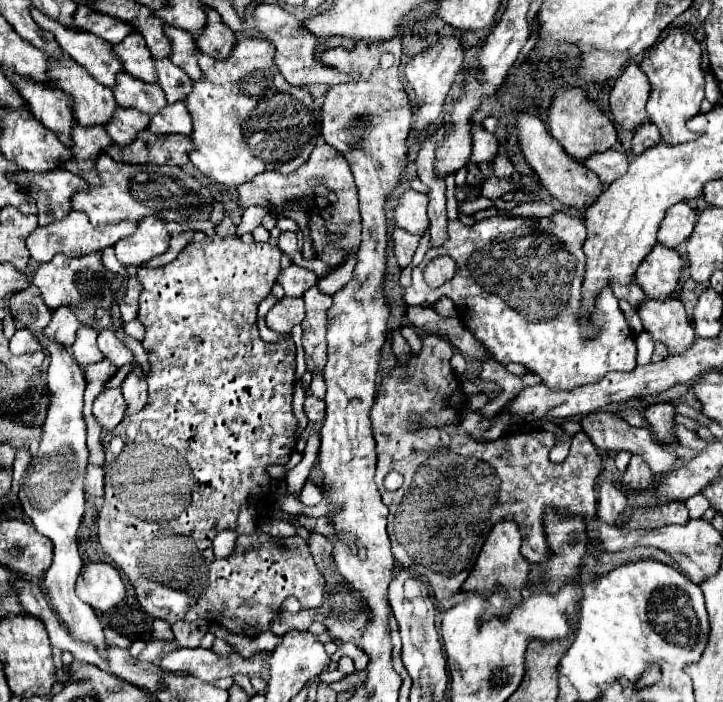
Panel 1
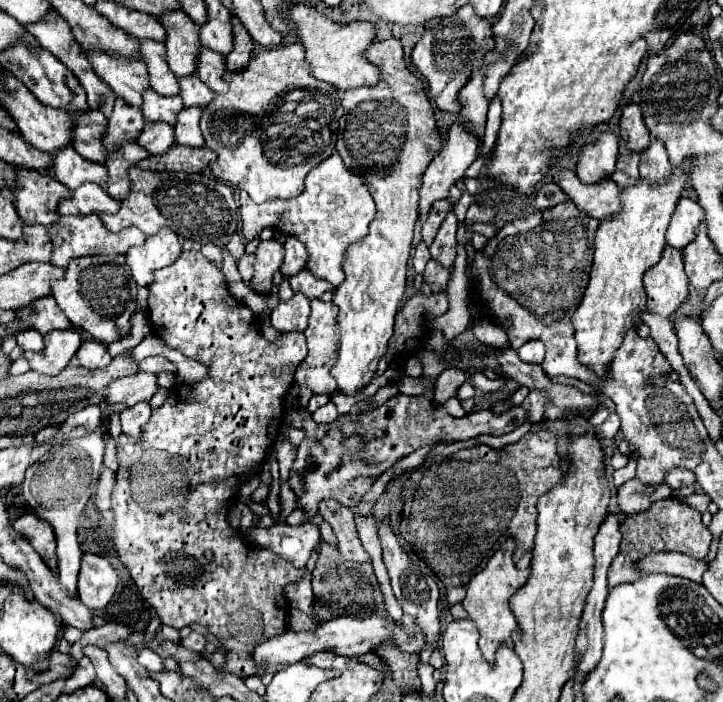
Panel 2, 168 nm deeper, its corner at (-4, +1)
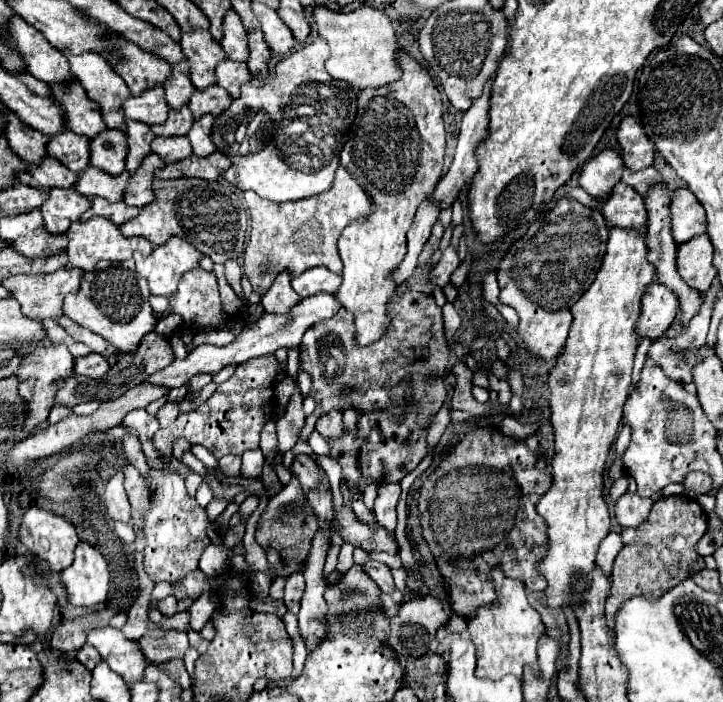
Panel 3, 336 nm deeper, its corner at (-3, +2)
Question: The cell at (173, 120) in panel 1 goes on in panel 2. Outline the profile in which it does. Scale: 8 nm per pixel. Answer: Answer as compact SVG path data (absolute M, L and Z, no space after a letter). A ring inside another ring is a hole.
M190 107L190 109L182 109L178 115L178 123L174 125L176 131L176 143L178 145L186 145L186 147L204 147L204 137L200 133L200 115L202 109L200 107Z

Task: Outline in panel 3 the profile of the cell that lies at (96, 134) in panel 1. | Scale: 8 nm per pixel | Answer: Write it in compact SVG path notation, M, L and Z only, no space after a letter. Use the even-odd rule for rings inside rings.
M147 154L141 162L141 166L131 172L131 178L127 182L127 188L123 192L123 202L129 206L147 206L153 202L153 190L151 190L151 178L155 168L161 168L163 160L157 154Z

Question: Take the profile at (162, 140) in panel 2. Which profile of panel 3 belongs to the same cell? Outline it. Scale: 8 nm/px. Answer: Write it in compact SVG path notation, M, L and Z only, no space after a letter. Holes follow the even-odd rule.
M157 136L153 142L151 142L151 150L155 154L161 156L161 160L165 164L169 162L177 162L181 158L187 158L191 156L191 146L189 146L189 140L185 136L173 136L173 138L163 138L163 136Z

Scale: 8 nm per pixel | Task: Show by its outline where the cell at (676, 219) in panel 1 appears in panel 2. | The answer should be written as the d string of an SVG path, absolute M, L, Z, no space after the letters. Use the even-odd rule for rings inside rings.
M682 197L666 231L666 243L670 247L684 249L694 239L694 231L702 219L704 219L702 207L690 197Z

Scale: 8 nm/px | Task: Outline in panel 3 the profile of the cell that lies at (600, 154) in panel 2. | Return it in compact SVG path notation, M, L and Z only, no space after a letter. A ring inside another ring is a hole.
M605 148L595 158L587 160L581 168L579 186L589 196L605 196L619 182L623 172L623 160L617 152Z

